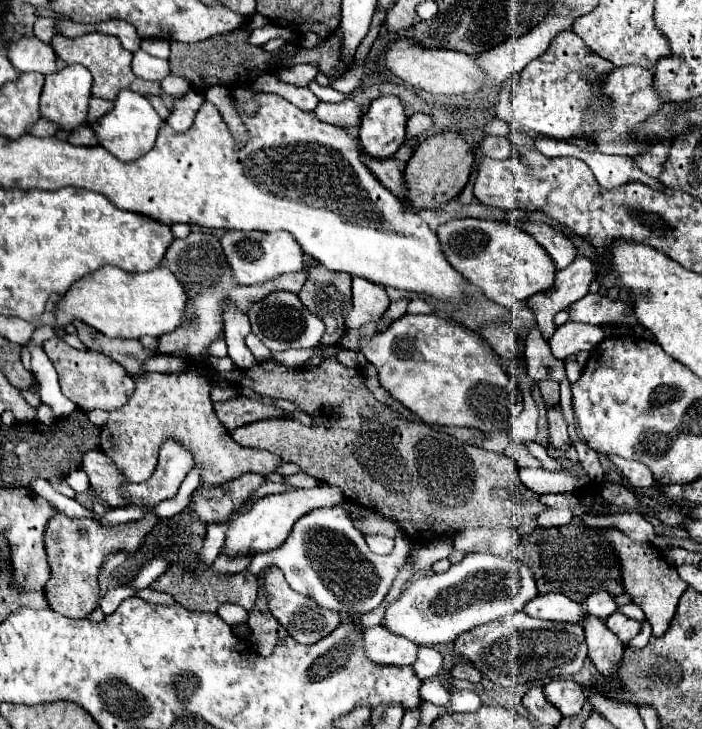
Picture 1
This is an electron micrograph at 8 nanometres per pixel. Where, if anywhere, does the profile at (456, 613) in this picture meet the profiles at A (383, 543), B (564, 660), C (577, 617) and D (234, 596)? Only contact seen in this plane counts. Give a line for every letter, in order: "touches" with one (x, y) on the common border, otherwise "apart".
A: apart
B: touches (485, 623)
C: touches (529, 601)
D: apart

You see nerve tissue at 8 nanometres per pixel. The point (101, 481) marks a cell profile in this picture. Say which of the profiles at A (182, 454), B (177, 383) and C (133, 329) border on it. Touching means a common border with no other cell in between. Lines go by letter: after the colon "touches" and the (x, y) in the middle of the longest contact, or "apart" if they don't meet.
A: touches (124, 494)
B: touches (115, 464)
C: apart

